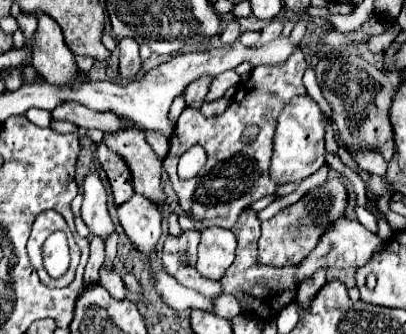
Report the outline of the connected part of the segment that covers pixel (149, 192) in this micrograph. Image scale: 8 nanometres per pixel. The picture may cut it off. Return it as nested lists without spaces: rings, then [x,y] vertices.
[[[125,121],[127,129],[121,133],[113,133],[113,137],[105,137],[105,145],[125,157],[131,173],[133,187],[137,193],[153,201],[159,209],[165,205],[165,191],[161,185],[161,161],[155,151],[147,145],[143,129],[137,129],[131,121]]]

